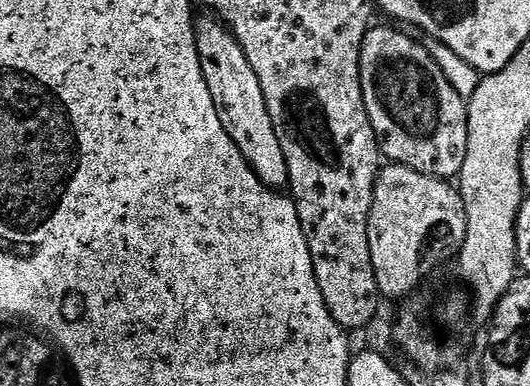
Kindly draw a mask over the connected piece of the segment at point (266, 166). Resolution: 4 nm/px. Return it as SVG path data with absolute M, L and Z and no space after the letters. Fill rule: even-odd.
M197 20L194 28L196 30L196 50L200 60L200 70L204 76L206 87L210 91L210 99L214 99L214 111L218 111L218 123L222 123L226 135L230 135L234 147L238 147L238 151L244 156L244 162L252 169L252 174L262 184L267 185L269 189L273 191L283 190L288 183L288 165L285 163L277 136L274 135L270 111L266 107L266 95L262 95L262 83L258 83L258 75L254 75L254 71L236 38L217 20L211 20Z

